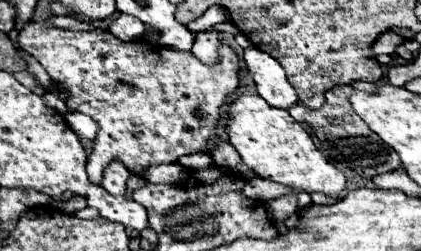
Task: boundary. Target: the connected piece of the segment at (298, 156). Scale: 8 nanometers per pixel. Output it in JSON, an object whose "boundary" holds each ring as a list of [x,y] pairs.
{"boundary":[[[242,95],[230,107],[228,135],[242,161],[262,179],[276,181],[292,191],[320,191],[338,197],[344,189],[344,175],[322,157],[308,131],[290,117],[288,111],[270,107],[258,95]]]}

